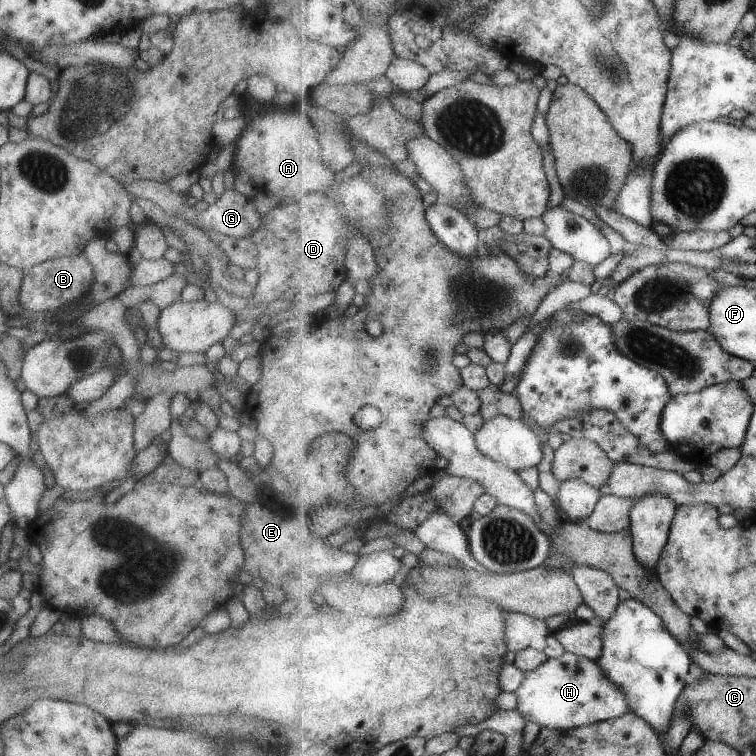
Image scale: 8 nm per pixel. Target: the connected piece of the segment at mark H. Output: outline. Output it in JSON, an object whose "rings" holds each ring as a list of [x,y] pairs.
{"rings":[[[566,652],[557,658],[548,658],[535,670],[526,672],[523,682],[517,690],[516,708],[526,721],[536,722],[542,727],[555,730],[569,730],[581,725],[588,725],[616,719],[630,712],[629,700],[609,680],[596,660]]]}

